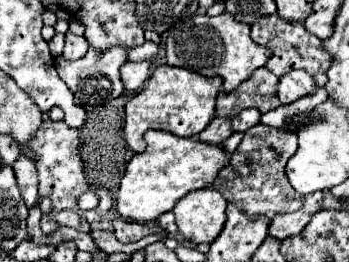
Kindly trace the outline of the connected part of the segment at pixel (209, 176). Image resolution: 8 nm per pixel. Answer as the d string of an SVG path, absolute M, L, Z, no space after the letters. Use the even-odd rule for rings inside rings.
M148 130L144 140L146 150L132 156L118 188L116 210L126 220L142 224L158 220L160 214L172 210L174 204L188 192L210 186L228 162L222 146L204 144L194 138L180 138L164 130Z

